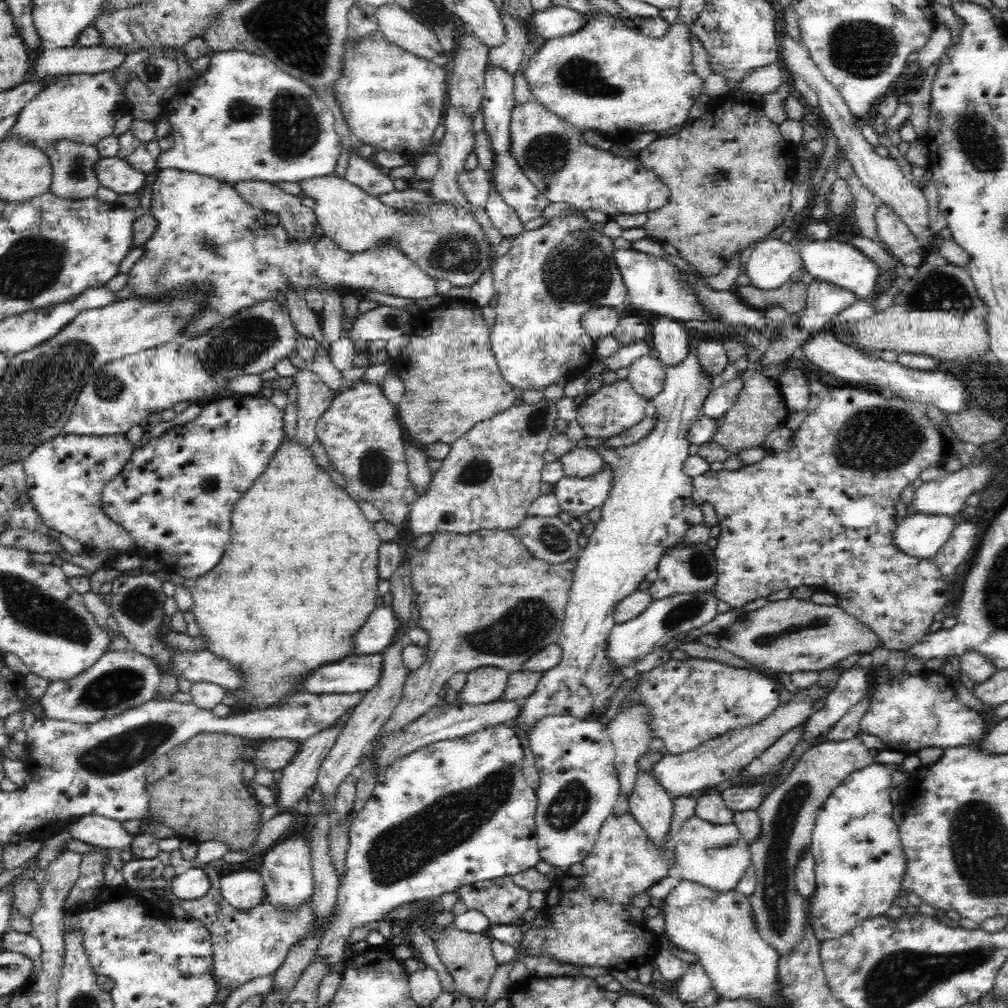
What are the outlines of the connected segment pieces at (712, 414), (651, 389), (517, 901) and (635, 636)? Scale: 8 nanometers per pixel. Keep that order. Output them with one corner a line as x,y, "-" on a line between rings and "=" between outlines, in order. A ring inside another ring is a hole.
740,376
730,382
719,382
704,401
703,416
717,421
736,402
741,387
=
645,355
634,360
627,368
627,381
640,396
650,399
658,394
664,382
664,366
659,360
=
512,876
458,886
453,893
456,894
457,901
466,905
467,910
476,910
486,915
492,926
522,924
522,916
530,908
530,891
518,886
=
713,590
704,592
682,592
666,598
650,601
642,614
628,622
616,625
609,634
607,654
619,670
627,670
628,666
654,649
670,648
684,634
708,624
718,614
718,598

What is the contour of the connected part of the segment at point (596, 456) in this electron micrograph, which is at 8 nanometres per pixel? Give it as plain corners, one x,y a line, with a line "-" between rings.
577,446
559,459
562,461
565,476
570,478
593,477
607,465
600,453
586,447

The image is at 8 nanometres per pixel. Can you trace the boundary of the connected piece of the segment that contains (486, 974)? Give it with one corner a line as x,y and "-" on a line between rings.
431,913
420,915
419,918
413,920
419,926
422,926
429,937
435,942
437,953
442,959
442,963
446,966
446,971
452,975
455,982
455,993
465,994
474,1002
478,998
482,998
487,993
490,980
496,973
498,964
491,949
491,938
487,933
474,934
458,930
454,927
444,929
438,933
436,928
433,928
432,921
430,921

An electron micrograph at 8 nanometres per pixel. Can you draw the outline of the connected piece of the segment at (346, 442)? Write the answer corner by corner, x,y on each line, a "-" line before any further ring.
363,379
332,400
316,427
329,461
344,474
348,494
356,502
366,500
374,504
382,519
398,528
406,522
413,502
418,498
404,458
403,430
397,407
386,398
381,385

